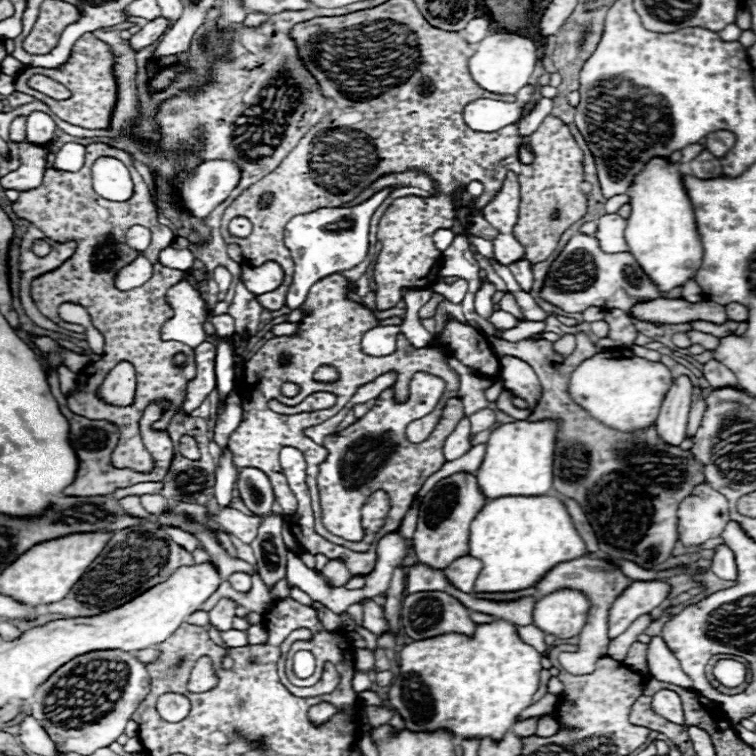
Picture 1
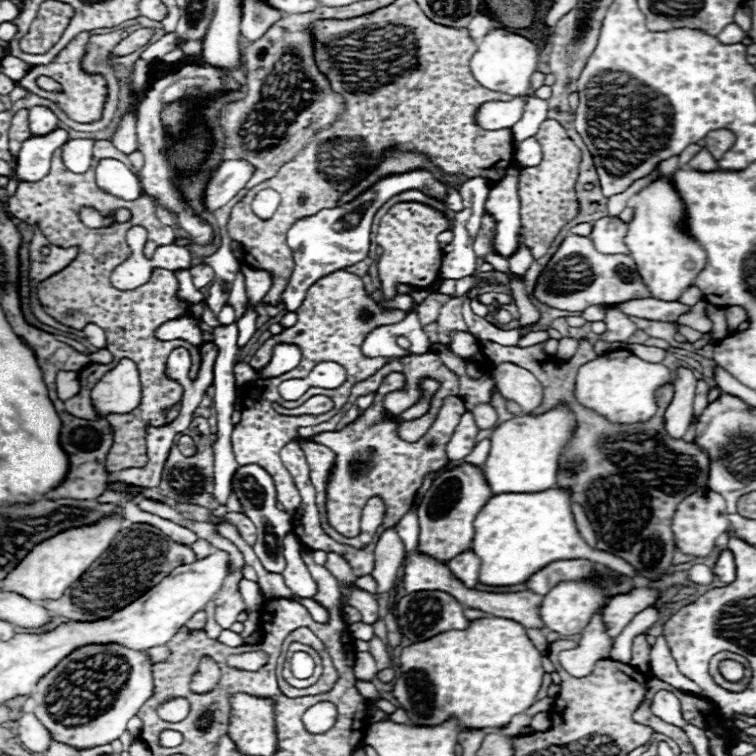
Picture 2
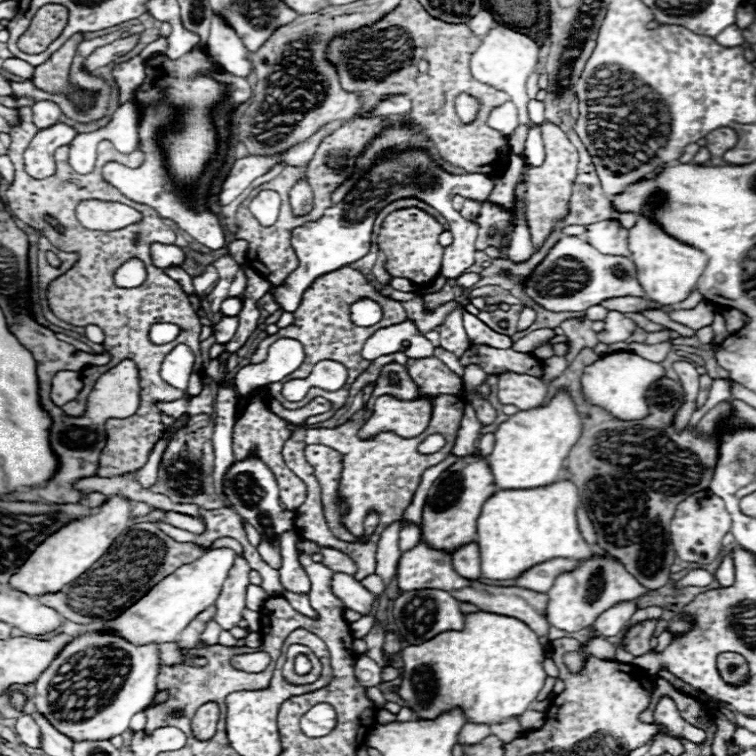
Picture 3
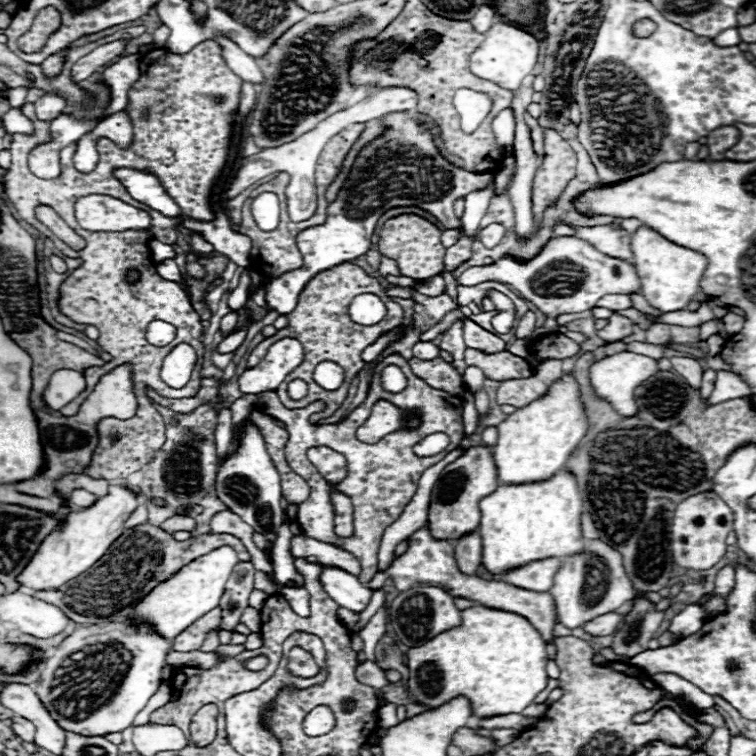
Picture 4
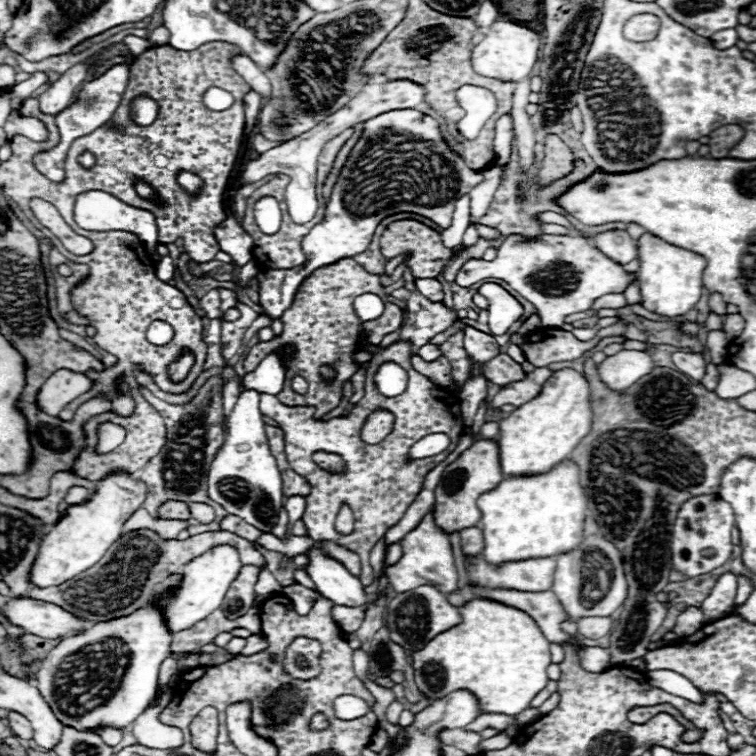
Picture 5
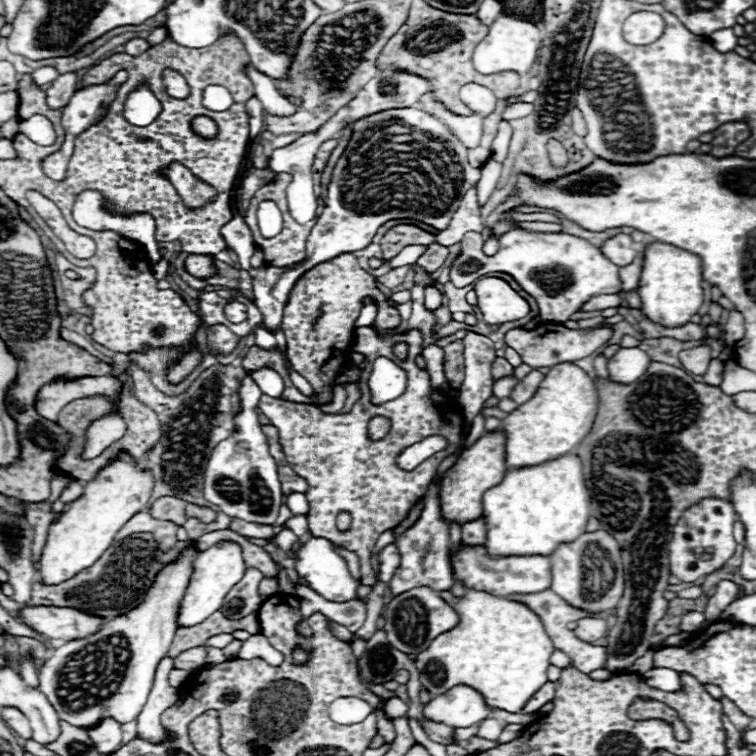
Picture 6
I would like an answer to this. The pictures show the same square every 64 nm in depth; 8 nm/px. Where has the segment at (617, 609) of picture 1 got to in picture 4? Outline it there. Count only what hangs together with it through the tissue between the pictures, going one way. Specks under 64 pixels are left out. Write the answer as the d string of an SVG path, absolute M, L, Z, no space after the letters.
M608 612L604 616L598 616L598 618L582 624L582 630L592 634L592 636L610 636L618 630L618 624L622 622L622 618L624 616L618 614L618 612Z

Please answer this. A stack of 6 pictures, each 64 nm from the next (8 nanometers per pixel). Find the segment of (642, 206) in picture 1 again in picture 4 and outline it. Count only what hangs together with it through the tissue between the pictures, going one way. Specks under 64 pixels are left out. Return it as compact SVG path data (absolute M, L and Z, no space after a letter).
M642 226L634 236L632 236L632 252L634 258L632 262L636 264L636 272L642 284L642 296L648 300L650 306L654 306L660 312L674 312L674 310L684 310L700 292L700 280L706 270L706 256L682 248L666 238L662 238L658 232Z

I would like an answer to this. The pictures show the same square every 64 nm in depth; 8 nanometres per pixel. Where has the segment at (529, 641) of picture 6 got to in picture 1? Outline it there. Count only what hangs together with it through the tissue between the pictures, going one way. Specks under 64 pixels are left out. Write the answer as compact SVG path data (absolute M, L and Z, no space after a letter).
M504 620L478 624L474 636L446 634L434 636L434 640L418 640L404 646L400 652L400 674L392 680L388 690L390 706L406 720L406 728L412 732L450 730L458 738L490 736L500 740L510 730L516 716L532 704L532 696L540 686L540 658L540 652L520 640L516 624Z

